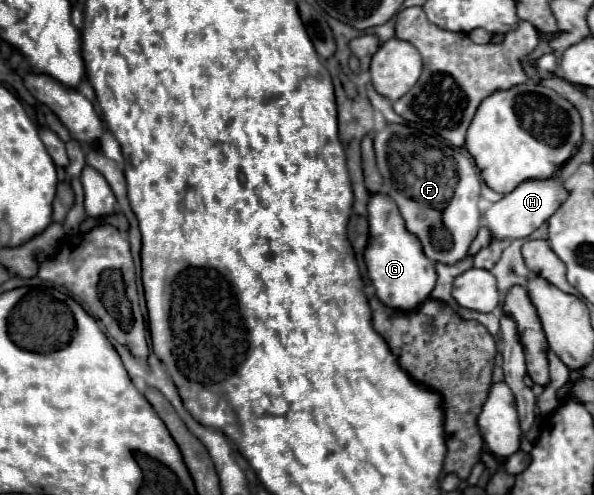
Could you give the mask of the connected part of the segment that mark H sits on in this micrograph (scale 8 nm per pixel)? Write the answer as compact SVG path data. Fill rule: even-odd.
M560 171L548 179L528 179L522 181L512 193L504 195L498 203L494 203L484 213L484 221L492 231L494 239L522 239L528 237L532 231L536 231L540 225L544 225L566 199L568 189L560 179Z

